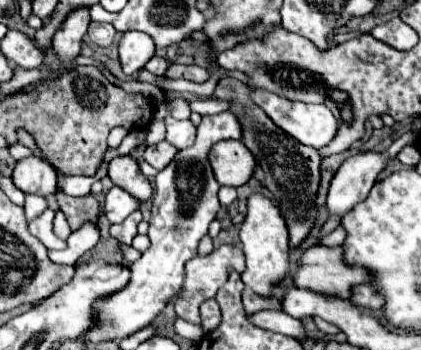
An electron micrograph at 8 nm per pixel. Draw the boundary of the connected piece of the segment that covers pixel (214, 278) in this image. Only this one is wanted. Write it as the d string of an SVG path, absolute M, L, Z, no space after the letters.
M232 244L230 246L220 246L220 248L212 250L208 256L194 256L192 260L188 260L188 264L186 264L186 278L184 278L184 290L182 290L180 298L174 302L178 318L182 318L186 322L192 322L192 324L200 324L198 306L204 300L216 296L218 288L222 284L226 284L230 270L242 272L244 268L246 268L244 266L244 254L242 254L242 250L238 246L232 246Z

